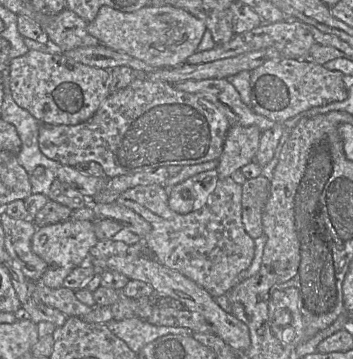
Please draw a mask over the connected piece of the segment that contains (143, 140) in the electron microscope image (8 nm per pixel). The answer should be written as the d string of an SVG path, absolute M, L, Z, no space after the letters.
M136 77L127 87L110 94L95 114L76 125L42 124L40 151L61 165L97 162L108 179L154 170L218 160L230 125L226 115L210 101L178 90L162 81Z

